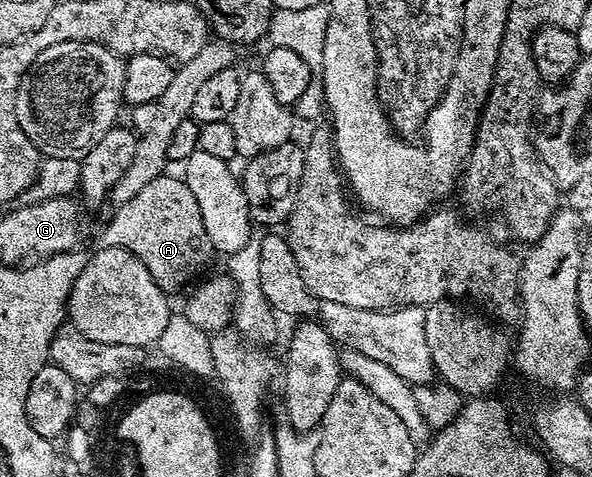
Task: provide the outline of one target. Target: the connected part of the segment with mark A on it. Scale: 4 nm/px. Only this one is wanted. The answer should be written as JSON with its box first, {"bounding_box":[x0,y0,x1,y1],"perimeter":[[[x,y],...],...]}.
{"bounding_box":[96,174,214,294],"perimeter":[[[164,174],[135,194],[129,202],[118,205],[115,209],[109,226],[100,234],[96,247],[98,249],[123,248],[138,257],[143,265],[152,274],[158,286],[164,292],[173,294],[175,290],[184,286],[185,282],[201,271],[213,257],[214,249],[205,234],[203,219],[199,205],[189,186],[182,177]]]}

